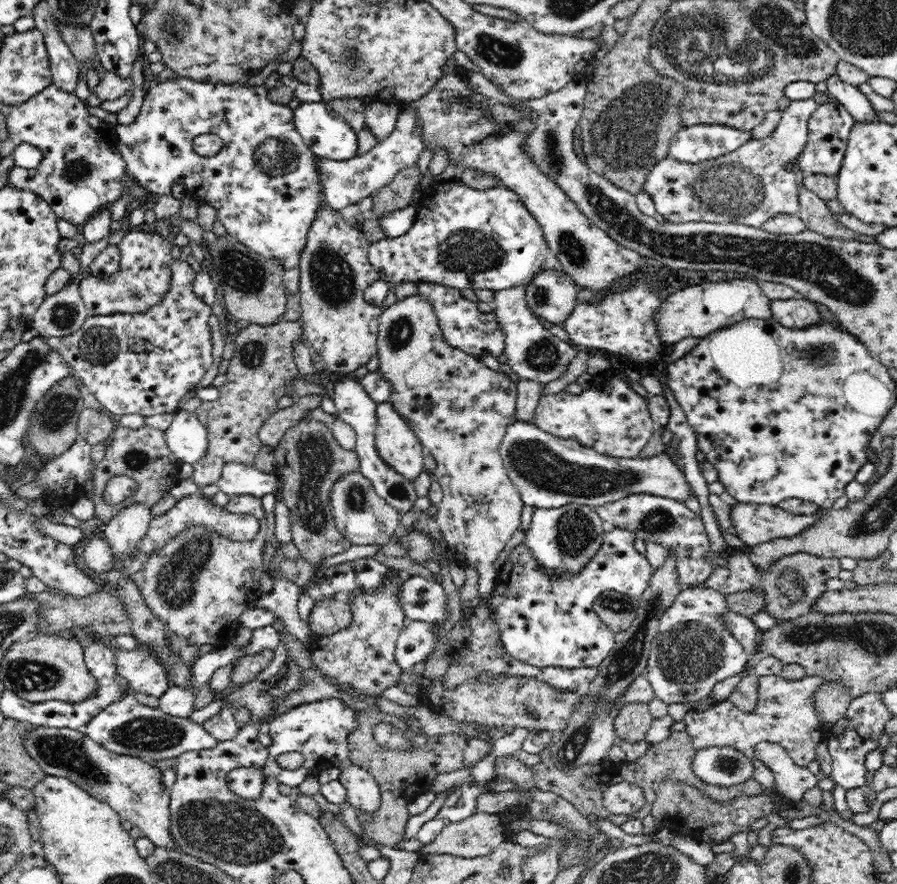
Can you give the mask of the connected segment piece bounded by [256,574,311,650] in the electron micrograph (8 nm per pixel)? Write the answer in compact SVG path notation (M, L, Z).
M272 576L273 589L271 592L261 592L256 602L257 608L266 609L276 613L282 620L284 627L292 637L298 639L308 650L308 644L311 641L311 630L309 626L302 621L297 610L298 600L302 588L298 587L291 580L283 576Z

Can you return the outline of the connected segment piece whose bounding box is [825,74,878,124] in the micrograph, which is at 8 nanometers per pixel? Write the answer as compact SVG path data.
M838 76L825 80L831 100L838 102L851 114L855 122L878 122L878 114L857 86L842 82Z

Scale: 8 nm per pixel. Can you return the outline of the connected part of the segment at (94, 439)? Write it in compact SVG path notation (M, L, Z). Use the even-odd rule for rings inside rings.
M85 406L78 418L79 436L88 441L88 444L100 444L104 442L116 426L115 417L107 412L92 410Z

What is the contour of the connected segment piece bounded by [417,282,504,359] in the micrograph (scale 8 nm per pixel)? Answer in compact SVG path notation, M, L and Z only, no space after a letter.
M418 283L418 295L428 299L434 307L444 340L462 352L471 353L480 359L486 356L500 356L504 352L504 331L500 330L500 323L496 323L494 312L481 312L477 304L460 294L460 289L442 286L436 283Z

